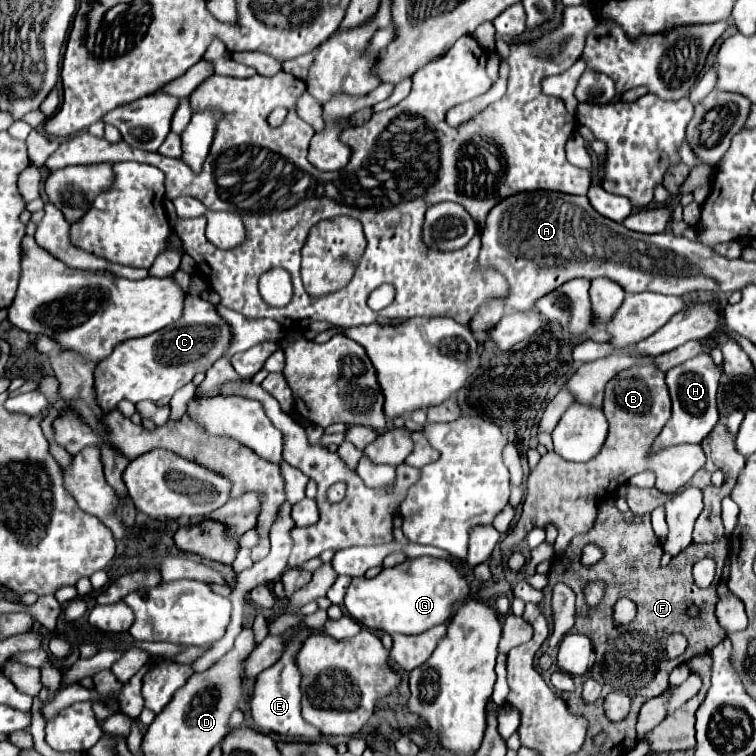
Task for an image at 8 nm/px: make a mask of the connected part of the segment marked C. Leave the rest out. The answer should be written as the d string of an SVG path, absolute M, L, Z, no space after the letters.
M188 295L184 299L184 311L178 321L152 335L128 339L116 345L114 353L96 367L94 387L98 405L104 411L112 411L122 399L138 403L142 399L158 401L162 397L172 397L180 387L190 383L198 371L206 371L208 365L222 357L228 343L230 329L218 317L214 305L202 297Z

